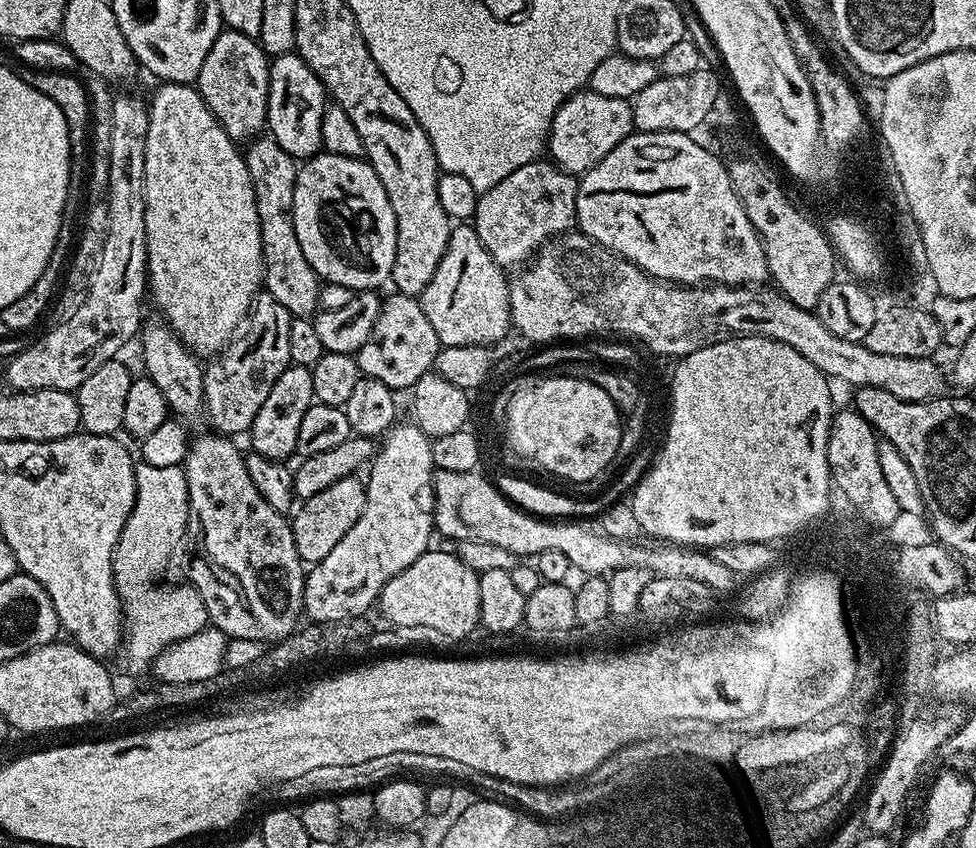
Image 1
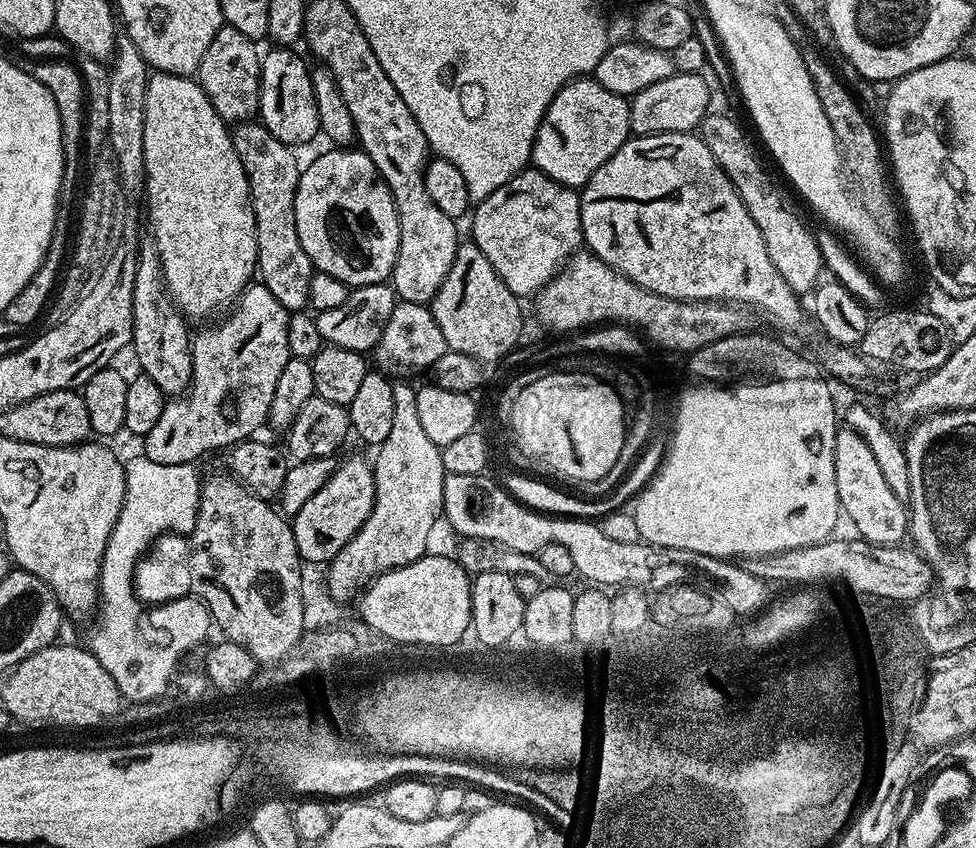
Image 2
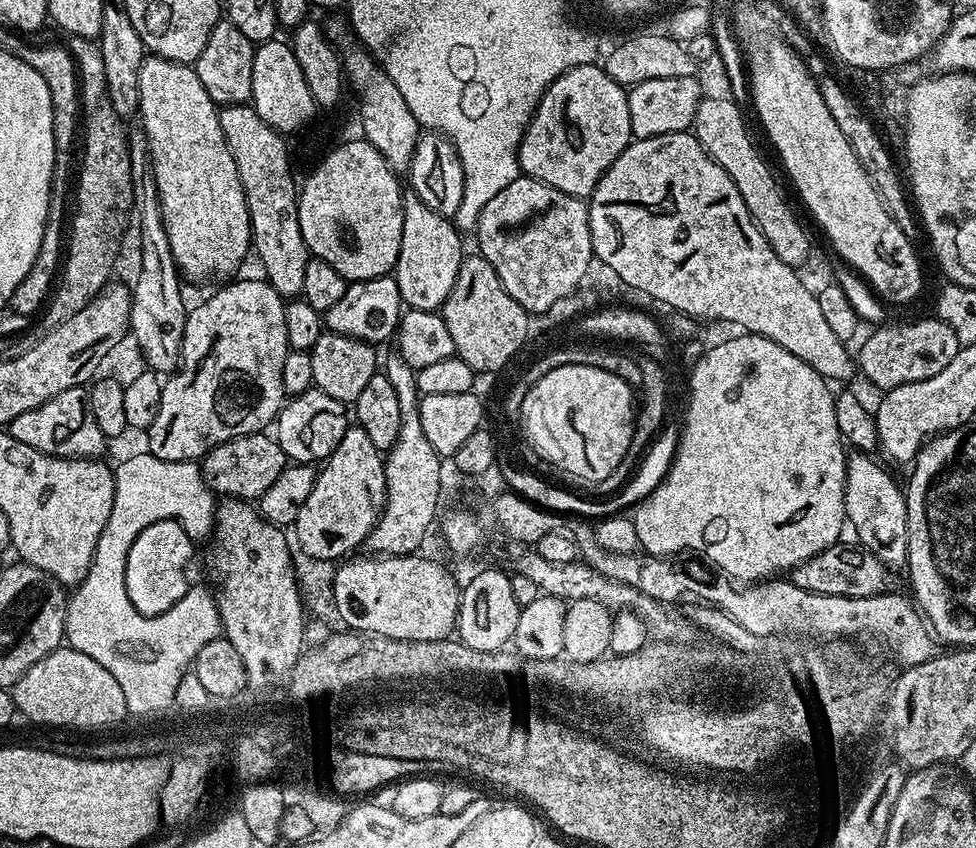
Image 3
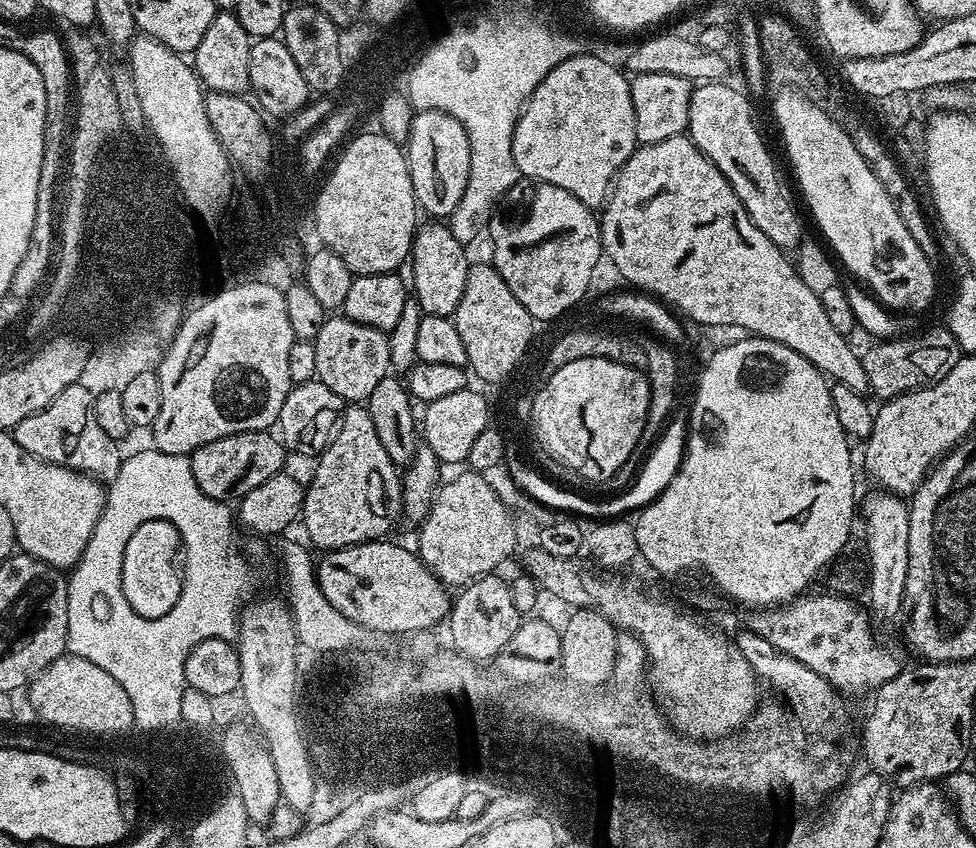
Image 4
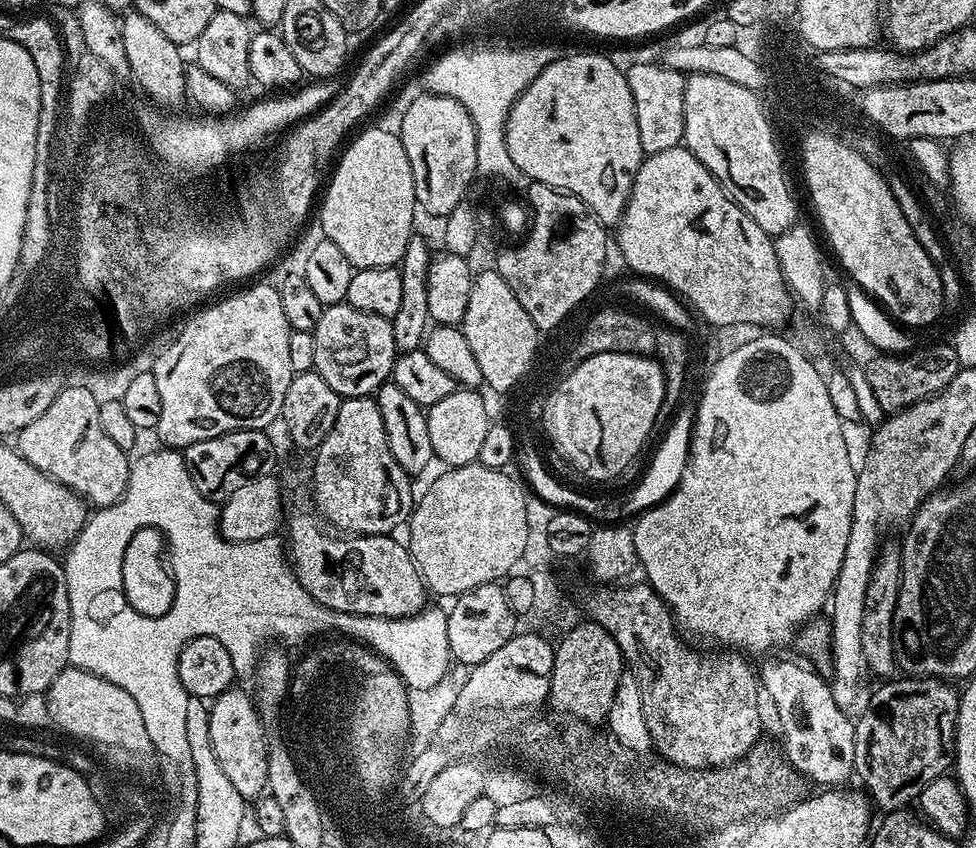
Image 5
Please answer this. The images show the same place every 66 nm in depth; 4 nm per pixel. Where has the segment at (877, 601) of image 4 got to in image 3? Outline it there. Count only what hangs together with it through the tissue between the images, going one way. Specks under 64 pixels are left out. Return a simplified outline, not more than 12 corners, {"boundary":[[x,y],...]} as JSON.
{"boundary":[[868,454],[847,457],[844,515],[889,566],[908,563],[903,487]]}

